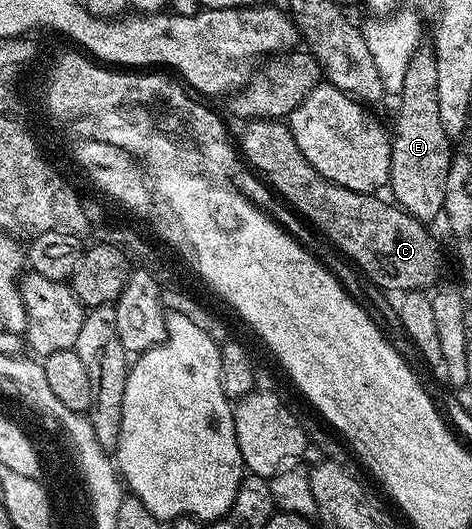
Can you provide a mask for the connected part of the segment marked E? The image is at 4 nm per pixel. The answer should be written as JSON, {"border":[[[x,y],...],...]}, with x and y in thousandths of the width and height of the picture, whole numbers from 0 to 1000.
{"border":[[[888,96],[864,119],[862,142],[847,178],[852,193],[843,198],[843,223],[831,236],[831,272],[826,278],[824,363],[835,363],[833,378],[862,403],[896,422],[911,422],[919,408],[934,405],[945,391],[945,355],[958,302],[958,261],[941,248],[932,229],[932,187],[924,187],[924,112],[917,98]]]}

